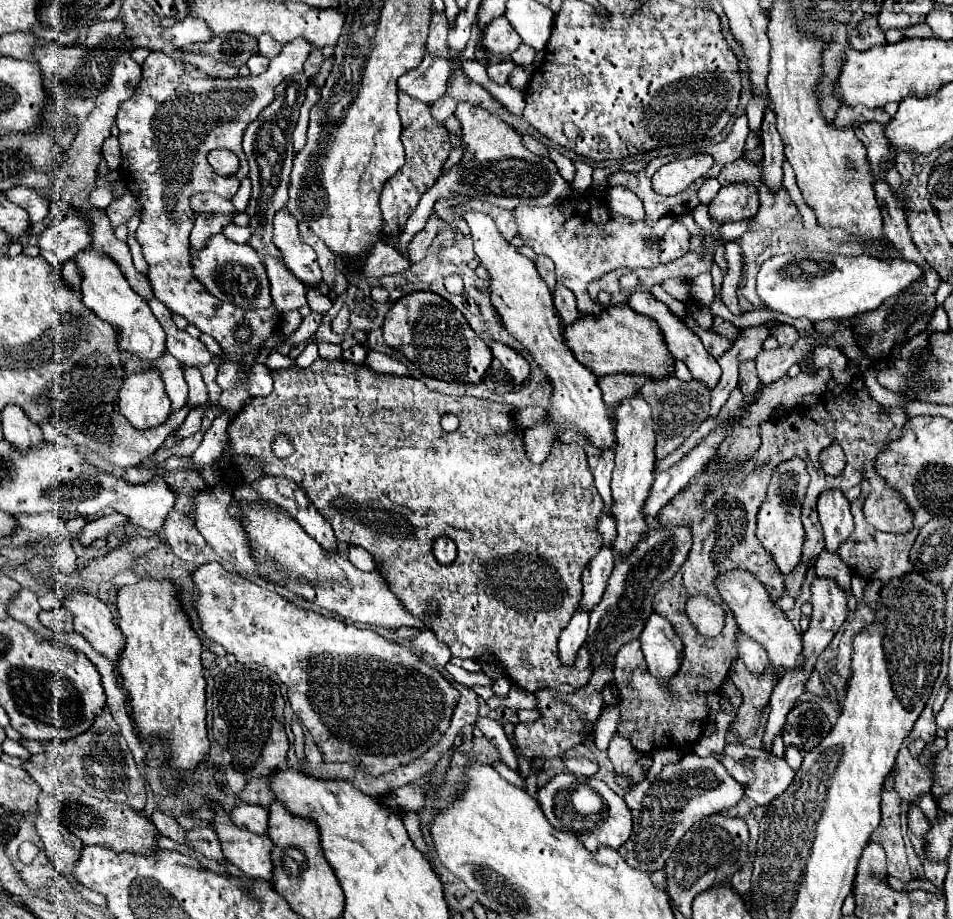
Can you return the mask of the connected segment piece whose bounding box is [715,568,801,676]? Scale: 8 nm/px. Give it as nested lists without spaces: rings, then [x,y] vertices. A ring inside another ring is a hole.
[[[735,568],[735,570],[723,572],[721,576],[715,578],[715,588],[717,588],[721,600],[731,608],[739,630],[745,632],[747,636],[751,636],[753,640],[757,640],[767,650],[769,660],[777,668],[779,676],[783,676],[787,670],[799,666],[801,636],[797,634],[795,626],[785,618],[785,614],[779,608],[775,608],[767,590],[763,588],[763,584],[749,570]]]

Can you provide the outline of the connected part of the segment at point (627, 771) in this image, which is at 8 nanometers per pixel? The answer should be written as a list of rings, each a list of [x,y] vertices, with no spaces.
[[[617,734],[609,744],[609,760],[613,762],[617,774],[629,778],[631,786],[635,786],[635,782],[639,784],[645,778],[645,772],[639,764],[639,754],[635,754],[631,750],[631,744],[627,744],[627,740],[619,738]]]

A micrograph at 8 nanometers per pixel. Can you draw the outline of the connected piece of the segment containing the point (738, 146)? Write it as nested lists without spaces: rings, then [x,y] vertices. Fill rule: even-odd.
[[[739,116],[735,120],[735,126],[731,130],[731,134],[719,142],[719,144],[713,144],[707,152],[713,156],[715,164],[713,168],[707,172],[705,178],[709,176],[719,176],[721,168],[727,164],[727,162],[735,162],[743,156],[743,150],[745,150],[745,140],[747,140],[747,134],[749,134],[749,126],[747,126],[747,116]]]

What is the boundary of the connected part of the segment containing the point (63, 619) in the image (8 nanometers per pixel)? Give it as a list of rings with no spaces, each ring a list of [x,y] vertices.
[[[57,608],[57,610],[41,610],[39,612],[39,622],[49,628],[53,634],[61,634],[61,632],[73,632],[73,624],[71,624],[71,614],[65,608]]]

